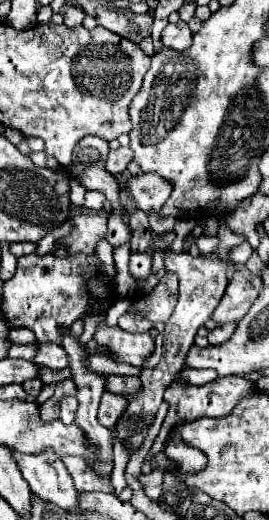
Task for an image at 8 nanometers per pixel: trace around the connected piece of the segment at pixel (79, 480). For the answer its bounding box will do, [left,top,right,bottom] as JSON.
[62,457,114,493]

